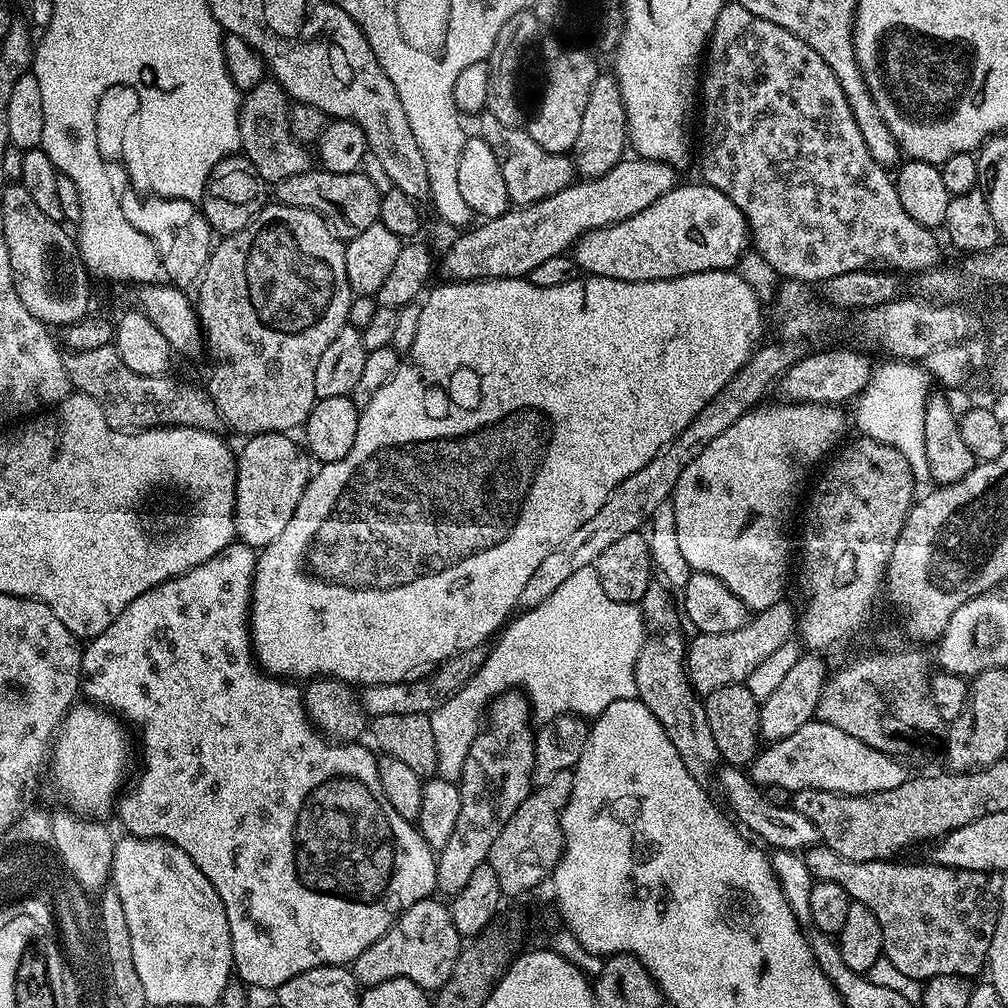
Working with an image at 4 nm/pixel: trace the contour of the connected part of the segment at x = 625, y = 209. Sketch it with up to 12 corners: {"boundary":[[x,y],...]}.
{"boundary":[[623,158],[461,231],[449,281],[519,280],[676,187]]}

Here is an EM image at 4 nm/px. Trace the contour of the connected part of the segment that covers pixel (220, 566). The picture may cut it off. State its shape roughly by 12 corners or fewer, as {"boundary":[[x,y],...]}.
{"boundary":[[257,549],[138,594],[83,695],[144,728],[114,808],[235,975],[351,965],[437,891],[377,753],[250,631]]}

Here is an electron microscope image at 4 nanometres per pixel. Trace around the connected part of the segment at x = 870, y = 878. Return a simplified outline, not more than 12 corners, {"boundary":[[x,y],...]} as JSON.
{"boundary":[[854,862],[838,882],[882,926],[883,959],[917,982],[985,971],[1002,882],[941,864]]}

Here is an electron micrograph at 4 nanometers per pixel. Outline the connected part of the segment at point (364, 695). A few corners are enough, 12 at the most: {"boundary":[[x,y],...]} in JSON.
{"boundary":[[471,648],[422,679],[367,685],[369,717],[429,715],[485,662]]}

